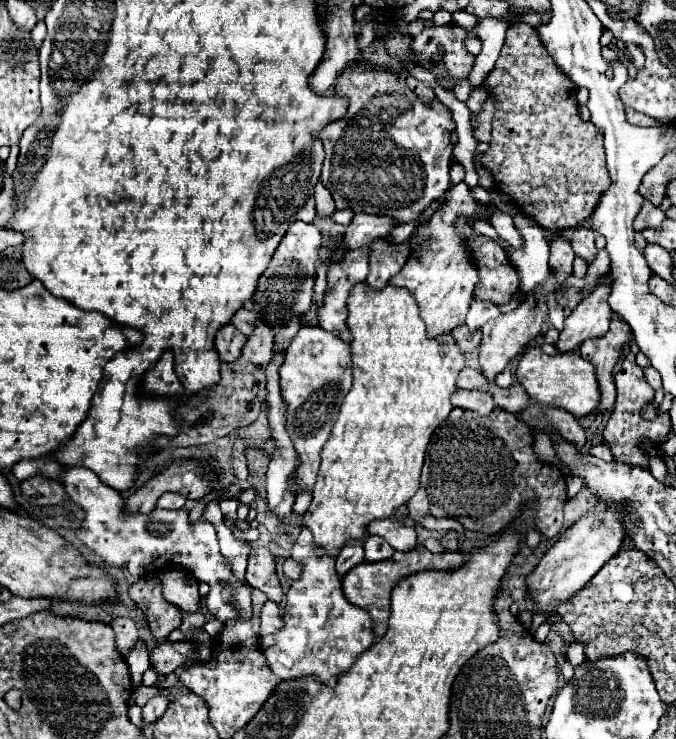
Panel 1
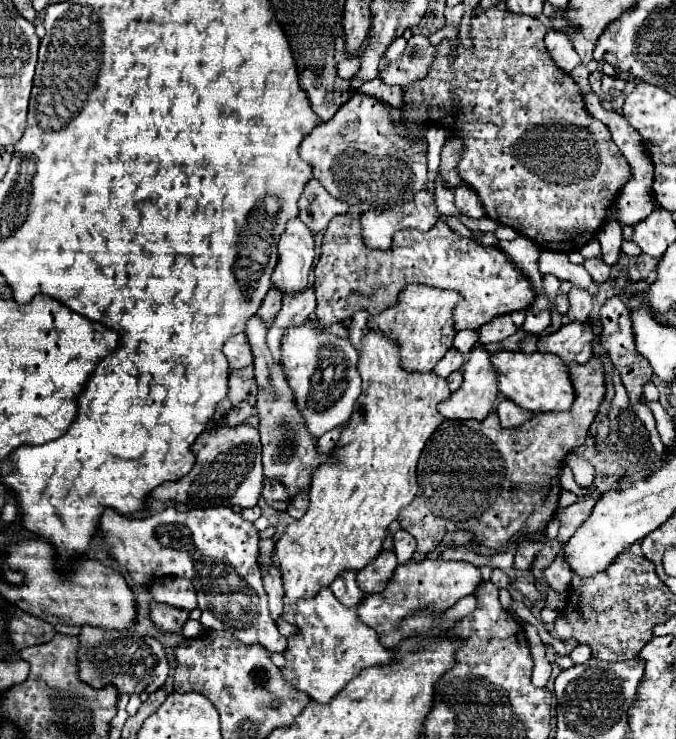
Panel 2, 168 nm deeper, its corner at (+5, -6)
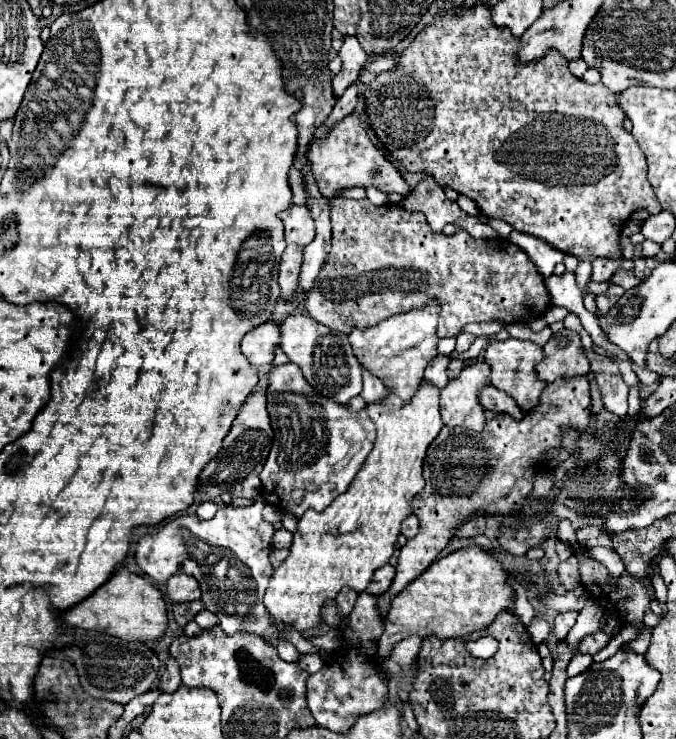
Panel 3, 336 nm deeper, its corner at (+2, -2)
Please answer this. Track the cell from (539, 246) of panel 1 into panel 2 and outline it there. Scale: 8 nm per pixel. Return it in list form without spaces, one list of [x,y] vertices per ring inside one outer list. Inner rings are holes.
[[[518,235],[518,239],[514,239],[514,241],[500,241],[498,247],[530,279],[534,289],[540,291],[542,289],[542,275],[538,271],[538,255],[540,255],[538,245],[534,241],[530,241],[528,237]]]

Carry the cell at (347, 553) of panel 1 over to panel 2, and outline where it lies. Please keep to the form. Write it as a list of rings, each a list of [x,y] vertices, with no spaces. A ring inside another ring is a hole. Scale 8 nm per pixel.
[[[346,571],[346,573],[342,573],[336,581],[334,581],[334,585],[330,585],[330,589],[332,589],[332,593],[336,595],[336,599],[342,603],[342,605],[346,605],[346,607],[356,607],[358,603],[360,603],[360,599],[364,597],[364,593],[358,589],[358,585],[356,585],[356,575],[352,573],[352,571]]]

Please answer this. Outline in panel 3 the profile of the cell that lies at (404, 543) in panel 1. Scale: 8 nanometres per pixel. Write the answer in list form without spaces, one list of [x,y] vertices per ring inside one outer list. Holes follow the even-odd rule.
[[[409,515],[403,523],[401,523],[401,535],[405,535],[407,539],[415,537],[417,535],[417,527],[419,527],[419,521],[415,515]]]

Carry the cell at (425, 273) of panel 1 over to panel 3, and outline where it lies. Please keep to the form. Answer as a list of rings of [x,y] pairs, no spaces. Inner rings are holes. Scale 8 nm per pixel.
[[[437,299],[427,301],[423,309],[413,309],[403,315],[393,315],[381,321],[375,327],[353,329],[349,333],[349,343],[353,345],[353,353],[361,365],[371,369],[377,377],[383,379],[385,387],[393,389],[403,401],[409,401],[417,391],[417,385],[423,379],[423,371],[429,361],[437,355],[437,321],[439,321],[441,305]]]

